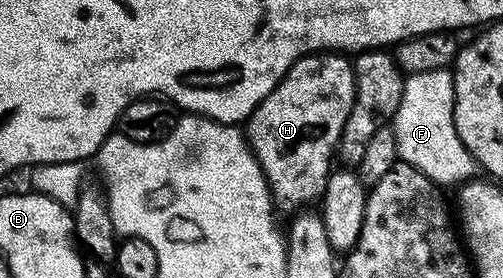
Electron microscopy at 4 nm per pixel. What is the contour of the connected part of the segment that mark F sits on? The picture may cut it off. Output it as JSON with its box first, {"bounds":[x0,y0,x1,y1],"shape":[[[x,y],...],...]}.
{"bounds":[394,69,478,188],"shape":[[[434,69],[430,73],[407,76],[402,89],[402,101],[394,117],[394,130],[398,141],[399,162],[414,165],[430,181],[441,188],[455,188],[473,178],[478,171],[476,159],[462,145],[458,129],[454,129],[454,81],[451,70]]]}

